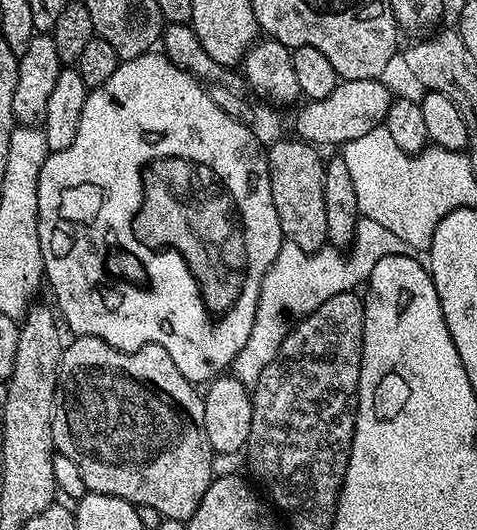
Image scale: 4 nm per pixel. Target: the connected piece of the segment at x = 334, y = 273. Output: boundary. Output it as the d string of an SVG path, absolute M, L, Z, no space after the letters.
M360 218L355 239L348 251L330 245L319 251L297 249L297 245L286 241L277 253L277 259L265 273L261 281L261 293L257 301L257 317L253 321L253 333L249 333L249 341L245 341L242 353L244 360L261 369L273 361L281 341L299 320L304 319L313 309L321 309L329 297L337 297L342 291L355 291L362 288L373 273L373 265L381 261L381 257L416 257L413 245L401 241L401 237L389 233L385 225L377 225L377 221Z

